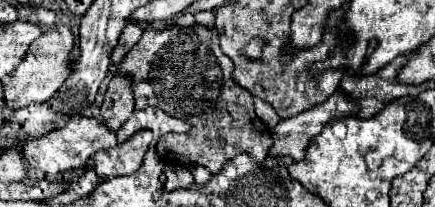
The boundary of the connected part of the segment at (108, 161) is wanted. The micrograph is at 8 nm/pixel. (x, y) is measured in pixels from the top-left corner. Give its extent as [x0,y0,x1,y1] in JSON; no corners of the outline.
[92,131,152,179]

